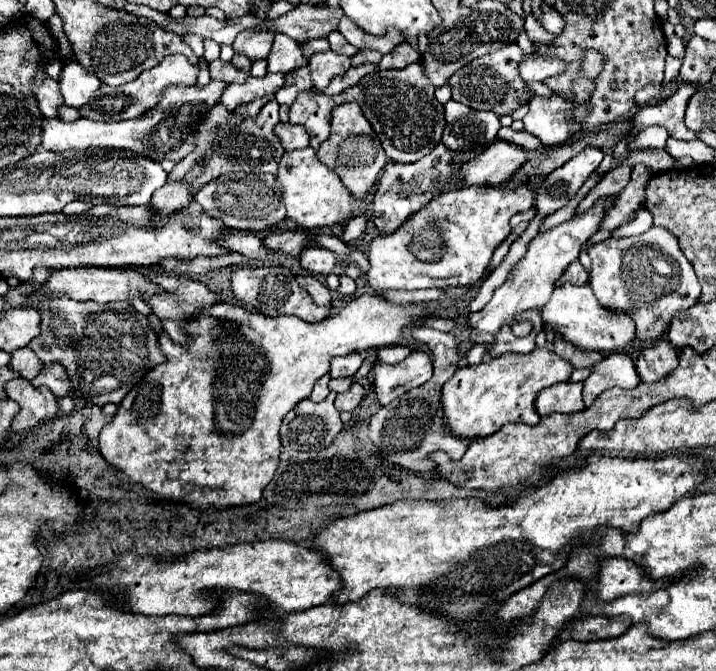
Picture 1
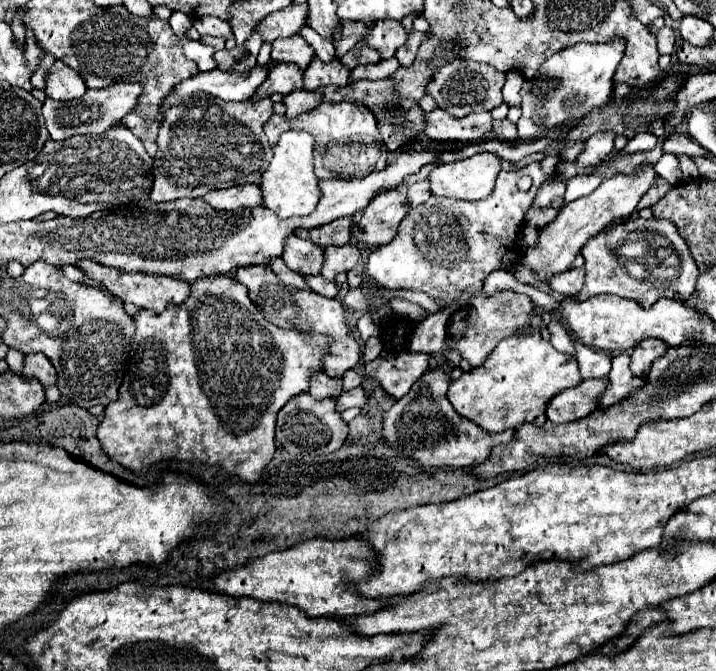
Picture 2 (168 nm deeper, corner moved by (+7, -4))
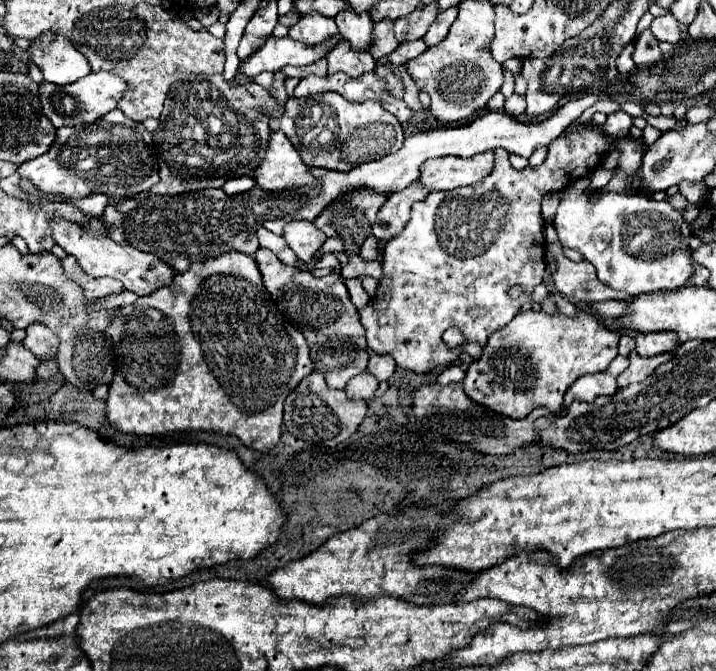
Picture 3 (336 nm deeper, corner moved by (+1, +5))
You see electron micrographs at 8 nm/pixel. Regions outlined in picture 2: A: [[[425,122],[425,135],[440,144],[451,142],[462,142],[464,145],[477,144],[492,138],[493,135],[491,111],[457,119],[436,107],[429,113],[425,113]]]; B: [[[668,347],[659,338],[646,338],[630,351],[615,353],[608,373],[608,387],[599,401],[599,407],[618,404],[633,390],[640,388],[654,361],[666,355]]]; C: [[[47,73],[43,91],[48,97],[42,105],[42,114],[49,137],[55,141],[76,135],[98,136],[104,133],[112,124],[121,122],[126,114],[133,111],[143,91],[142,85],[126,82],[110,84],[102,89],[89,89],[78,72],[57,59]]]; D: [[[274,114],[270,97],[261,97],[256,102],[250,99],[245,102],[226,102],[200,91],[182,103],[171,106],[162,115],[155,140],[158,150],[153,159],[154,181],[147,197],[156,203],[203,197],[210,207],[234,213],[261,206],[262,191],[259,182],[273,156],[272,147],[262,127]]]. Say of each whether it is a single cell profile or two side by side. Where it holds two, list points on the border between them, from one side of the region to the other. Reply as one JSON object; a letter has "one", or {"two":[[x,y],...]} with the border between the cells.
{"A":"one","B":{"two":[[630,351],[629,369],[635,375],[645,376]]},"C":{"two":[[89,89],[74,99],[58,100],[48,97]]},"D":{"two":[[258,184],[235,184],[227,188],[213,189],[202,196]]}}

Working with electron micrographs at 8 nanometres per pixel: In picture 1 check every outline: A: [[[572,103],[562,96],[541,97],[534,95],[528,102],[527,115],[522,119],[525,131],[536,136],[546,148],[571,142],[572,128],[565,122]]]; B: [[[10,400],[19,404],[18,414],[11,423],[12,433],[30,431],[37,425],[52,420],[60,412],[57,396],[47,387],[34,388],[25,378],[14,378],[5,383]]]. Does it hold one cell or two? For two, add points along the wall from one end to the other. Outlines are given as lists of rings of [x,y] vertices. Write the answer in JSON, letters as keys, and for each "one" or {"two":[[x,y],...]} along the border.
{"A":"one","B":"one"}

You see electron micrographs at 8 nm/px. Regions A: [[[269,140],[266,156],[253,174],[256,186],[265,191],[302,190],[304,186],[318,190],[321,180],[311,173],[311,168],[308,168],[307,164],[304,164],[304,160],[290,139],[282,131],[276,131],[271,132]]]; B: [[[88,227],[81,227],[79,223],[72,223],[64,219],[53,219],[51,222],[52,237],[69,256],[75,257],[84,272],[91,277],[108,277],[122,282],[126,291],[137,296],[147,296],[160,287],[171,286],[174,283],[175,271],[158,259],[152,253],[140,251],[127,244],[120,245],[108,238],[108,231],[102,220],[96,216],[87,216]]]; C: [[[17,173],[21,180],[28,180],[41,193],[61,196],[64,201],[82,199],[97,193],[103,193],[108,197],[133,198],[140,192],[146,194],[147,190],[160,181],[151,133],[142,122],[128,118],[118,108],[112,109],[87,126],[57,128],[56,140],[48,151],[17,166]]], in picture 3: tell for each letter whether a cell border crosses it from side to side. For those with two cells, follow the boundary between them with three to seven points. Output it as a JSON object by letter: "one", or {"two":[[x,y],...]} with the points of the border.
{"A":"one","B":"one","C":"one"}

